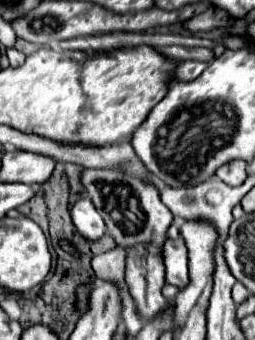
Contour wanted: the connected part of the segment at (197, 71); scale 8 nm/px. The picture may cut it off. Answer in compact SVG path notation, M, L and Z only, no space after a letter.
M181 61L177 65L177 79L179 81L193 81L195 77L199 77L205 71L205 63L201 61Z

